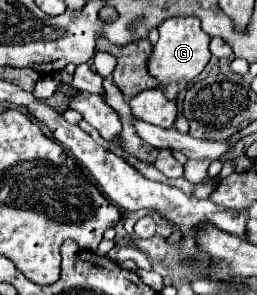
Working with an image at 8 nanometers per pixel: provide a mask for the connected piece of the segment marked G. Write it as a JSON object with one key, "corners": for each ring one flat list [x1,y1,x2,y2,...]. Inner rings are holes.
{"corners":[[171,17,159,25,159,41,153,45,153,51,147,59,147,71,157,79,157,87,169,101,177,101,187,83,205,69,211,59,209,41,211,37,201,29,197,17]]}

